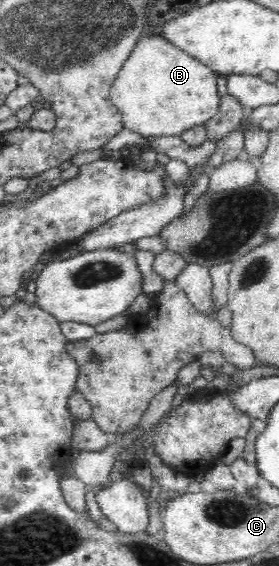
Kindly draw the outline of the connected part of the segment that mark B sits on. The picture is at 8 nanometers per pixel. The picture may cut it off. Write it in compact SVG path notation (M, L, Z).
M144 35L118 71L110 88L110 101L120 111L122 127L149 137L181 135L182 131L203 126L218 112L220 97L217 77L209 66L184 53L159 36Z

